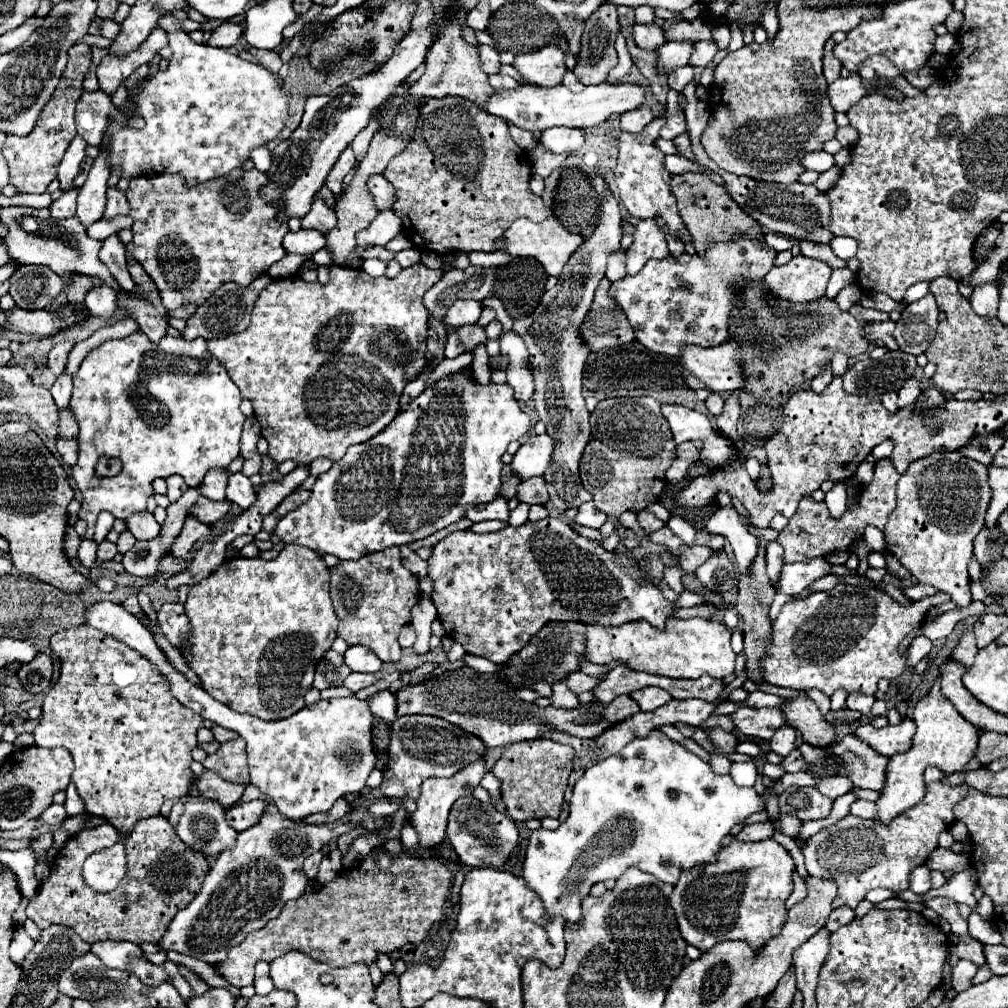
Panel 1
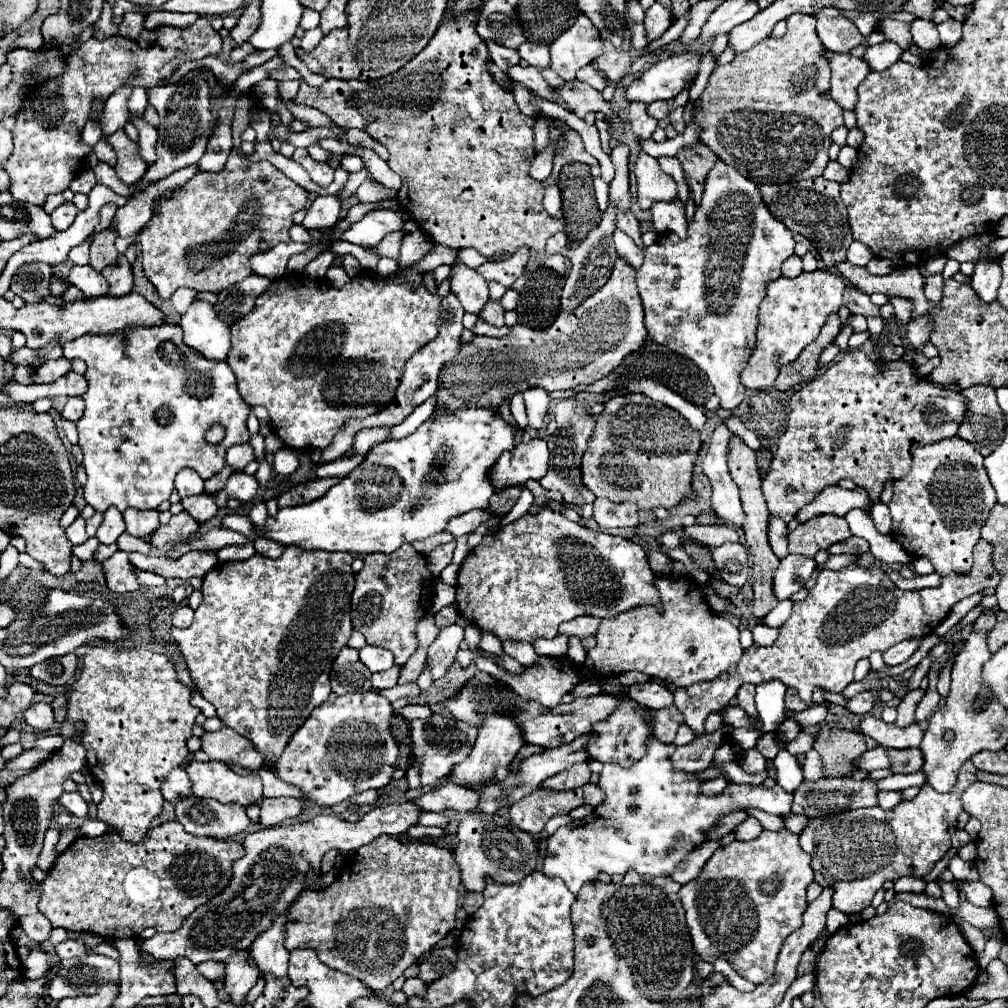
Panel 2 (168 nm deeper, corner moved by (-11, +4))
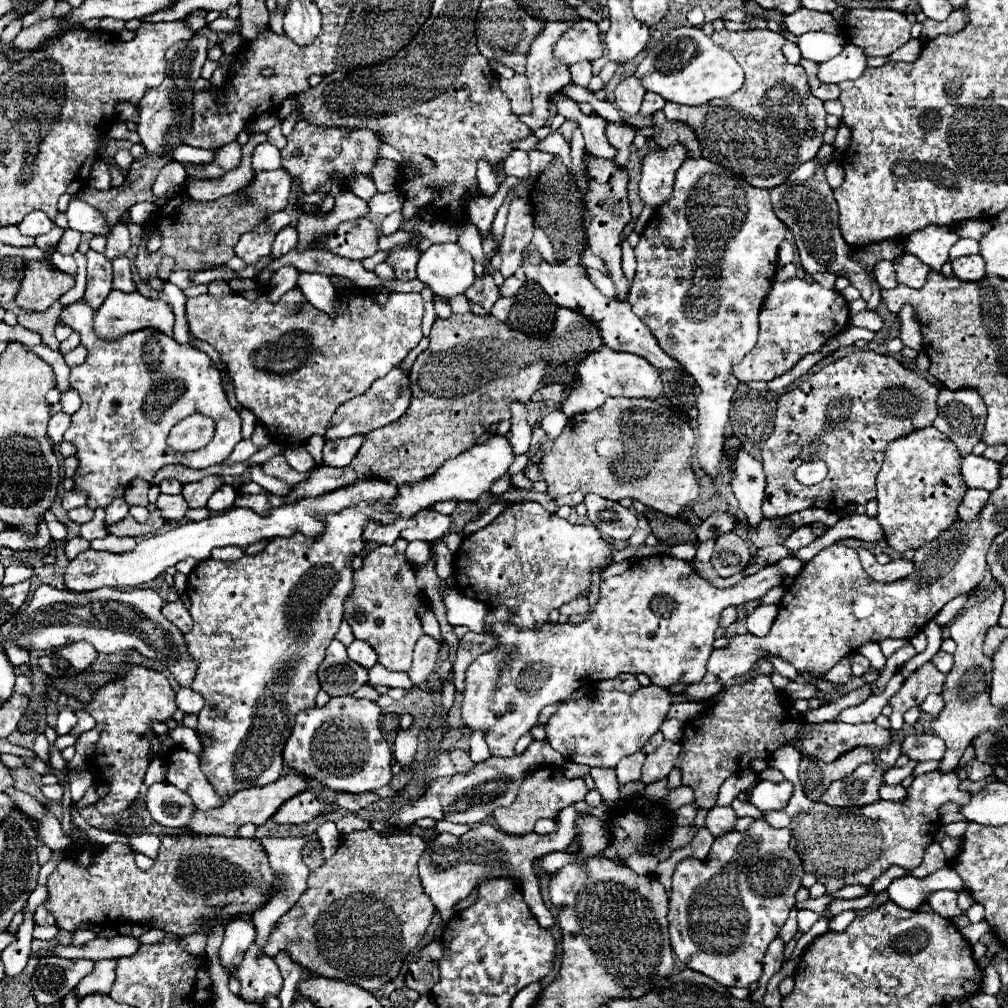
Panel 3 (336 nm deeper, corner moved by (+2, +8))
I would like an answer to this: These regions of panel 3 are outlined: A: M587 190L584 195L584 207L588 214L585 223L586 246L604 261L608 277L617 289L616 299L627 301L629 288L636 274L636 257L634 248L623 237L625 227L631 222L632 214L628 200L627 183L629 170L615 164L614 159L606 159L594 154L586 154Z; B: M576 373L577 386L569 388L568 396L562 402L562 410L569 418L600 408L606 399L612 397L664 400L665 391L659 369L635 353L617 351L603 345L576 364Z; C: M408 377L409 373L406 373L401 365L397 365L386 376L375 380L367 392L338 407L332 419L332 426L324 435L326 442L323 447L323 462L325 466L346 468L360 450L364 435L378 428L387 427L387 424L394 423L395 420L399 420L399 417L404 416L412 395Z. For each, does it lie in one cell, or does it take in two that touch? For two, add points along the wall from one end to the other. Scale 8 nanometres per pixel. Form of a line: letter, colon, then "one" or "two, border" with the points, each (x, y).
A: two, border (623, 237), (621, 239), (620, 263), (622, 274), (629, 287)
B: one
C: two, border (363, 435), (353, 434), (325, 440)

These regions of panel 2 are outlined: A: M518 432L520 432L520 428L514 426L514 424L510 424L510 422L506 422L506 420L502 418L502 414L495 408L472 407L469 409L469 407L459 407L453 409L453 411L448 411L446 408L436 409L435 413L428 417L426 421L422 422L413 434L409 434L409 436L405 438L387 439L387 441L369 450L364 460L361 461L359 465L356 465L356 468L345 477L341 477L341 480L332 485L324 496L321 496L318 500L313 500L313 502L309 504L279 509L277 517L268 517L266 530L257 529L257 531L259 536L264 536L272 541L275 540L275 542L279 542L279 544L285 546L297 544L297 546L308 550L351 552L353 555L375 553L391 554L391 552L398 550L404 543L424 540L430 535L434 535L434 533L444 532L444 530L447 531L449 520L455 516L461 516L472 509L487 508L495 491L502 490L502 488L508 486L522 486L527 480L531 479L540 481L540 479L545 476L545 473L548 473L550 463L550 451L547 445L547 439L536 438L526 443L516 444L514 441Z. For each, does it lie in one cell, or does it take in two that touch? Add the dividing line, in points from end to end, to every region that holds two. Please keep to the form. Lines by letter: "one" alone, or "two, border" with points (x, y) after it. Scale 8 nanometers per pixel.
A: two, border (516, 444), (510, 451), (505, 451), (490, 470), (490, 479), (495, 490)

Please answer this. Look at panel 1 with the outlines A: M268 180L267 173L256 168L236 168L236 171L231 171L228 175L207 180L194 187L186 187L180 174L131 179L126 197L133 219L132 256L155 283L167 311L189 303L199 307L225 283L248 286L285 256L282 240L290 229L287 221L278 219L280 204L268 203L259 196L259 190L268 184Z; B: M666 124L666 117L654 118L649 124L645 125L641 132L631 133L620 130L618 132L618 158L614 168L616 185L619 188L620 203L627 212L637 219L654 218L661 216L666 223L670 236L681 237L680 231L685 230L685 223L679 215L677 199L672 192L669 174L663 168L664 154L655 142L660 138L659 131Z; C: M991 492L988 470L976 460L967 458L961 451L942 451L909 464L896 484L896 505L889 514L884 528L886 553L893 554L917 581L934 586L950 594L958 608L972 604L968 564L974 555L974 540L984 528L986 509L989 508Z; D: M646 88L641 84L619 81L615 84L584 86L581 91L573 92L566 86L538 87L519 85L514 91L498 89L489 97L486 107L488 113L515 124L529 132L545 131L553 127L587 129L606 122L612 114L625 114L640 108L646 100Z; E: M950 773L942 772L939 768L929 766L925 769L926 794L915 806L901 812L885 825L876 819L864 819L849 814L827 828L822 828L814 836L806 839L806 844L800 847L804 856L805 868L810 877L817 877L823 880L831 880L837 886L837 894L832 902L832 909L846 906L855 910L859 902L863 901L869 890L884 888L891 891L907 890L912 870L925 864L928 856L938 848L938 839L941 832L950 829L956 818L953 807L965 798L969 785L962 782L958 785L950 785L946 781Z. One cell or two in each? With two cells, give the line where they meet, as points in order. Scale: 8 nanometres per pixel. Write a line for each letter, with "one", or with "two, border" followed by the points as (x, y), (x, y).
A: one
B: one
C: one
D: one
E: one

